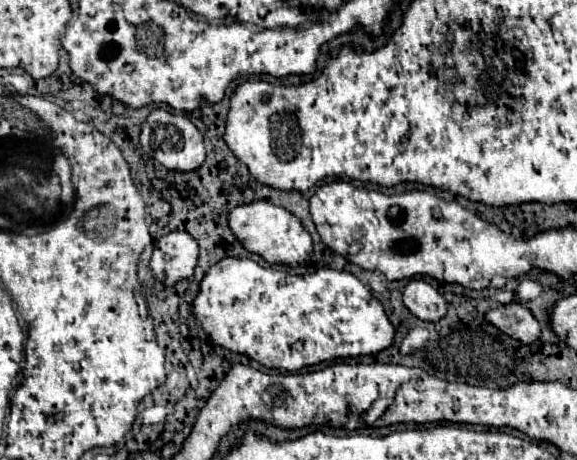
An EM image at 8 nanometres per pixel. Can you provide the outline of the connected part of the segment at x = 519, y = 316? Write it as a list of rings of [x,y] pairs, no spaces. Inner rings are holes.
[[[517,301],[499,305],[497,309],[491,309],[485,317],[491,325],[495,325],[509,337],[519,339],[523,343],[533,343],[537,337],[541,337],[539,321],[533,317],[533,313],[525,305]]]

